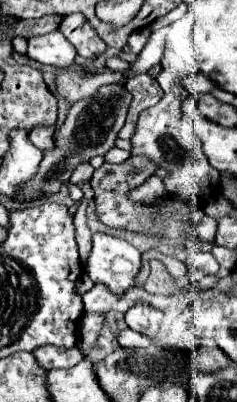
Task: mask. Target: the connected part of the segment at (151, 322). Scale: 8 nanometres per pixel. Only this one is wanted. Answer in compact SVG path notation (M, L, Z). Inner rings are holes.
M136 302L128 312L126 312L126 324L132 330L144 332L146 336L156 336L160 330L162 322L162 310L146 304L146 302Z

